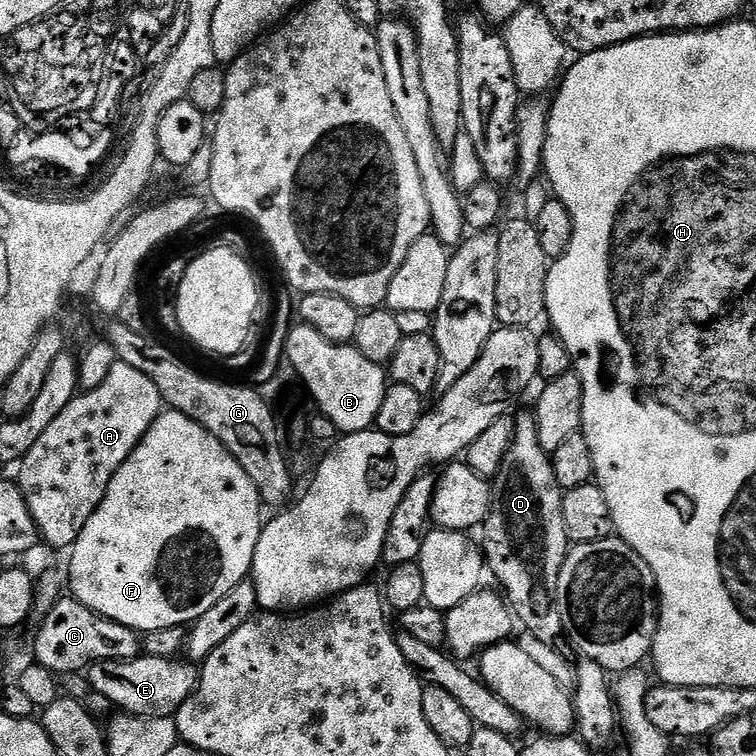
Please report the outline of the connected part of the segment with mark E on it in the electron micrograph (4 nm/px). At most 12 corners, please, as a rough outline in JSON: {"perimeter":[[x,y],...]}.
{"perimeter":[[143,654],[88,665],[90,686],[129,716],[170,716],[197,665]]}

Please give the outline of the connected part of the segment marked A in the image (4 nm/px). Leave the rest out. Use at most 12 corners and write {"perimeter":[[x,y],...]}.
{"perimeter":[[117,362],[18,464],[43,543],[71,549],[164,407]]}

